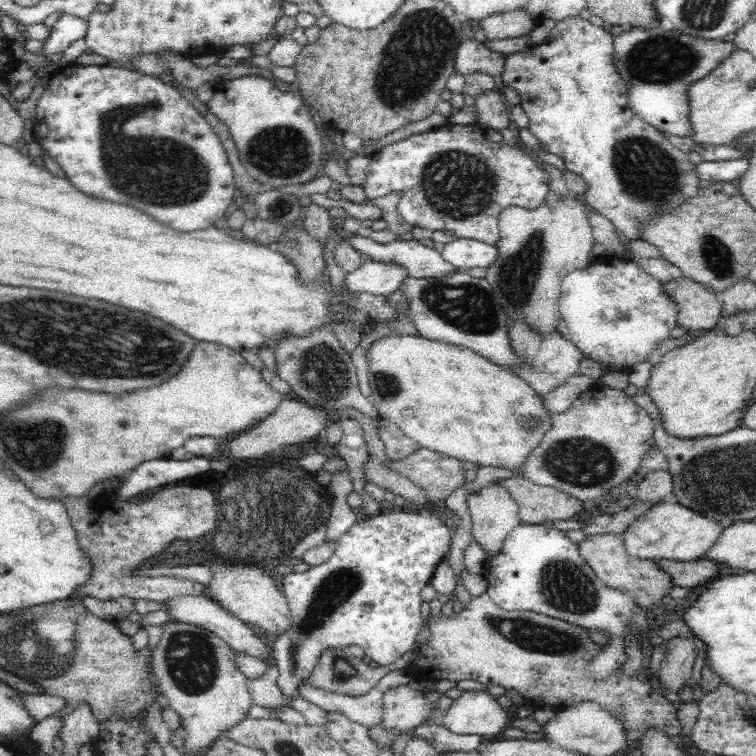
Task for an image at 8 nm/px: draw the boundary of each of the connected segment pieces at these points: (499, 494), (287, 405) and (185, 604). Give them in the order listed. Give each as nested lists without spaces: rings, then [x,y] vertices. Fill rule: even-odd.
[[[498,480],[491,481],[484,488],[468,494],[466,505],[472,523],[472,536],[482,545],[482,549],[486,551],[487,559],[490,560],[492,555],[500,550],[502,541],[508,536],[508,533],[520,524],[519,505],[515,502],[512,494],[505,490],[505,485],[500,484]]]
[[[284,398],[275,411],[270,413],[260,424],[250,428],[250,430],[244,430],[242,434],[233,436],[228,444],[228,452],[236,460],[252,460],[252,458],[258,458],[266,452],[276,450],[277,447],[311,439],[312,436],[322,432],[322,428],[328,422],[324,411],[320,410],[319,407],[312,407],[298,400],[292,402],[292,400]]]
[[[208,594],[170,597],[161,603],[164,606],[163,611],[169,616],[171,622],[191,624],[209,630],[216,638],[225,642],[234,651],[242,651],[266,661],[271,658],[268,655],[268,646],[265,639],[261,639],[250,626],[240,622],[232,613],[224,610]]]

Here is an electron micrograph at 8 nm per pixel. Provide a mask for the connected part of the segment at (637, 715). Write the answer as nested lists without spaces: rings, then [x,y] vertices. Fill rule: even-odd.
[[[484,593],[482,595],[478,595],[477,597],[472,597],[470,603],[463,607],[460,612],[453,612],[450,615],[444,615],[441,612],[437,614],[430,613],[426,619],[427,622],[427,634],[429,637],[425,641],[418,641],[415,644],[415,648],[412,650],[412,660],[405,666],[405,669],[409,672],[411,678],[415,678],[420,684],[424,684],[427,682],[436,682],[437,680],[475,680],[480,684],[484,684],[484,686],[504,686],[504,688],[514,688],[517,690],[521,696],[524,698],[526,704],[530,707],[537,708],[554,708],[554,709],[563,709],[566,707],[570,707],[573,705],[578,705],[584,702],[590,702],[598,704],[602,708],[602,710],[610,713],[612,716],[615,716],[620,723],[620,726],[623,726],[625,737],[627,738],[627,742],[635,741],[638,738],[642,738],[648,730],[659,730],[660,732],[665,732],[671,738],[676,739],[677,736],[681,733],[681,724],[679,721],[679,716],[676,716],[676,709],[672,708],[671,704],[668,704],[666,700],[664,700],[664,696],[660,696],[660,692],[658,694],[654,694],[654,685],[650,685],[650,679],[646,677],[644,673],[644,668],[640,670],[640,674],[638,676],[626,676],[622,670],[616,670],[614,674],[608,675],[607,678],[596,680],[588,673],[588,665],[589,662],[593,660],[594,657],[602,650],[602,646],[599,644],[592,643],[590,641],[590,637],[588,636],[589,631],[584,630],[580,626],[574,626],[573,623],[562,622],[557,618],[550,618],[544,614],[536,614],[535,612],[522,612],[520,610],[514,610],[512,612],[506,612],[501,608],[498,608],[492,599]]]

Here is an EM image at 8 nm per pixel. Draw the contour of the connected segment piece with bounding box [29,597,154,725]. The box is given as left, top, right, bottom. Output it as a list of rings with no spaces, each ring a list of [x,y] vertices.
[[[72,598],[72,612],[79,614],[78,630],[75,630],[75,652],[66,674],[50,680],[29,680],[39,690],[39,694],[56,696],[64,701],[64,706],[53,712],[53,716],[64,720],[68,713],[83,705],[90,705],[96,724],[104,724],[110,718],[128,720],[137,716],[140,710],[150,706],[154,699],[152,685],[146,673],[146,648],[141,655],[135,656],[130,637],[116,628],[116,623],[102,620],[84,608],[80,598]]]

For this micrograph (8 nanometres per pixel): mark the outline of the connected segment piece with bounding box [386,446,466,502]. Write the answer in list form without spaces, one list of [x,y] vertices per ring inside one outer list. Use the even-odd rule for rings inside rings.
[[[420,446],[404,460],[386,466],[408,477],[432,502],[445,501],[458,486],[466,484],[458,459]]]

